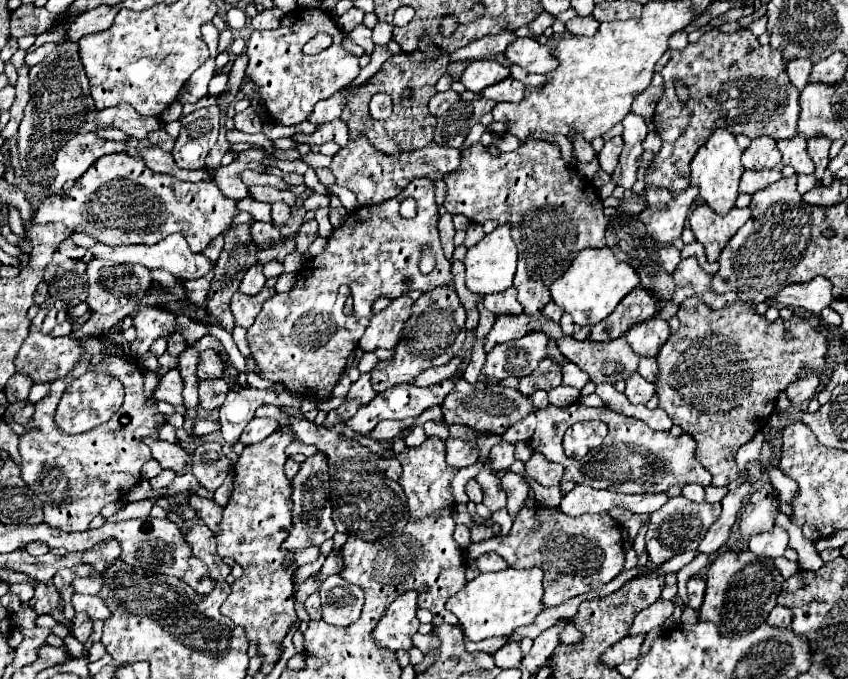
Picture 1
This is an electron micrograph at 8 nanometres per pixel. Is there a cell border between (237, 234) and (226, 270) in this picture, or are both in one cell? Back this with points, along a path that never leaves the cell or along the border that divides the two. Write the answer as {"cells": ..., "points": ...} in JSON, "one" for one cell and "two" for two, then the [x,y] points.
{"cells":"one","points":[[228,268]]}

